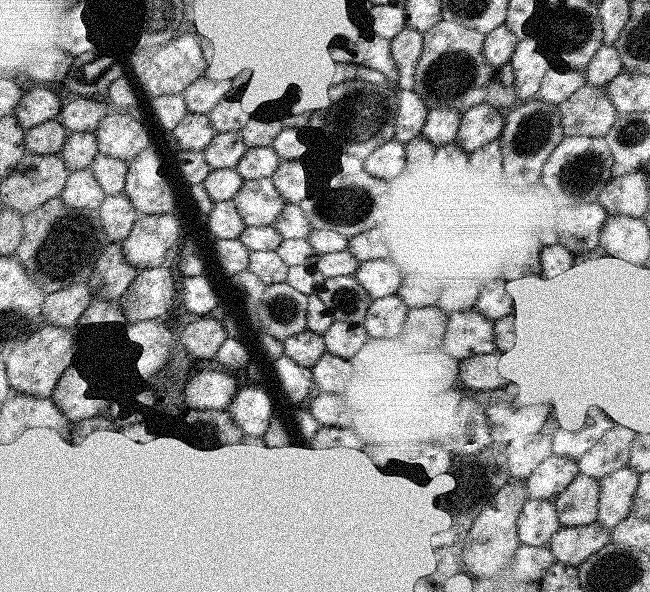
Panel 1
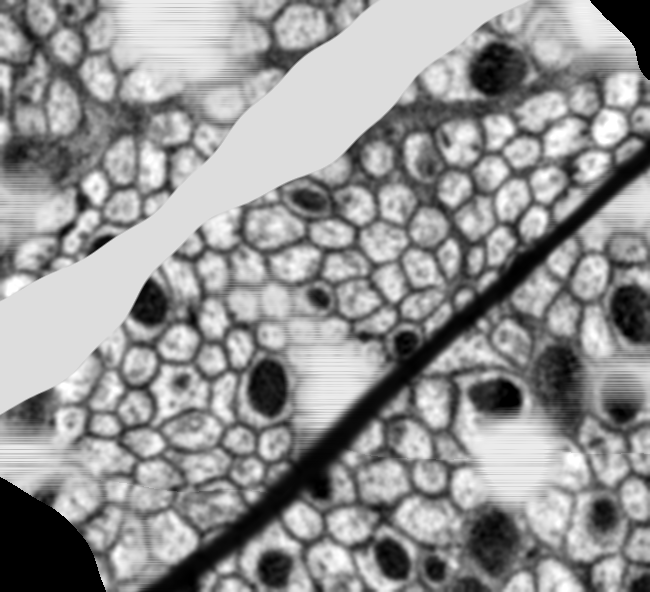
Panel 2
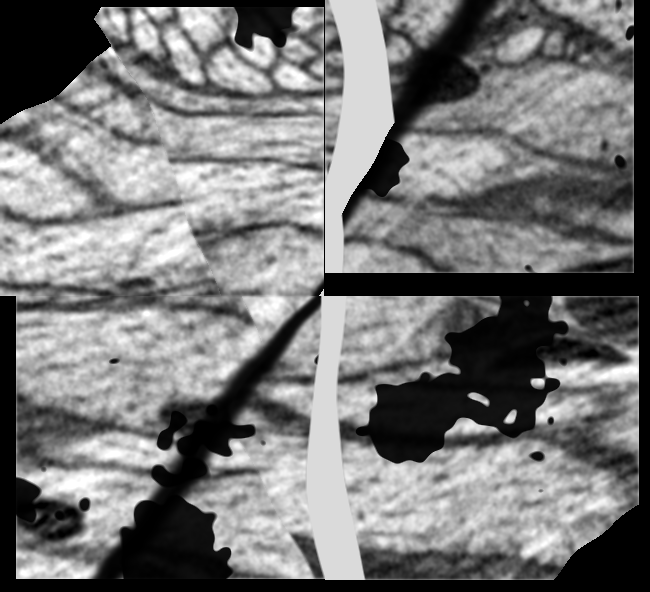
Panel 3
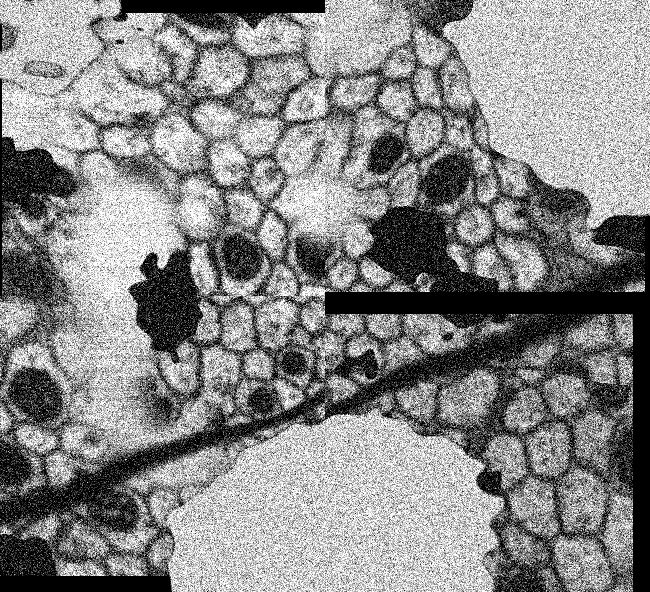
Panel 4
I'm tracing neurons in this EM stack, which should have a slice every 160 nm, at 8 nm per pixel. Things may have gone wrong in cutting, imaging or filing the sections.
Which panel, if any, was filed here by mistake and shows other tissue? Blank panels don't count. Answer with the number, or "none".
3

